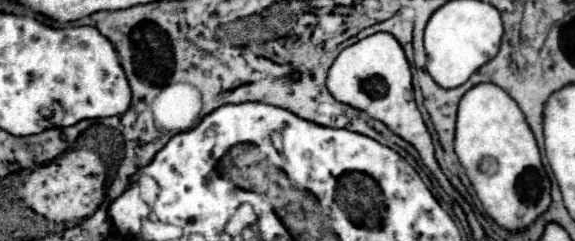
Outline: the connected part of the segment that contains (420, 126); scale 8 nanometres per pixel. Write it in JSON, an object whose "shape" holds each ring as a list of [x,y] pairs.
{"shape":[[[375,33],[375,35],[369,35],[369,37],[361,39],[361,41],[357,41],[351,47],[345,47],[339,53],[339,57],[335,59],[335,63],[331,65],[331,69],[329,69],[327,89],[331,91],[331,95],[337,101],[365,111],[369,117],[385,123],[393,133],[397,133],[399,137],[409,141],[419,151],[423,163],[435,175],[439,185],[449,195],[459,195],[451,187],[451,183],[447,181],[447,177],[443,175],[443,171],[439,169],[439,165],[435,161],[431,135],[429,135],[429,131],[427,131],[427,127],[425,127],[425,123],[421,119],[421,113],[419,113],[419,109],[415,105],[415,99],[413,99],[411,69],[409,69],[407,57],[405,57],[399,41],[393,35]]]}

